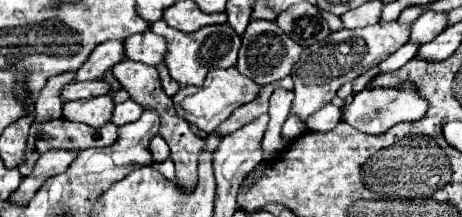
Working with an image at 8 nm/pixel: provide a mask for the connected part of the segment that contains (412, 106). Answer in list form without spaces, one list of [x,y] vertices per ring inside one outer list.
[[[403,83],[403,91],[399,89],[363,89],[361,93],[355,95],[355,99],[349,105],[343,107],[341,119],[363,133],[381,135],[389,131],[395,123],[421,119],[425,111],[427,111],[427,101],[417,91],[413,91],[411,83]]]

